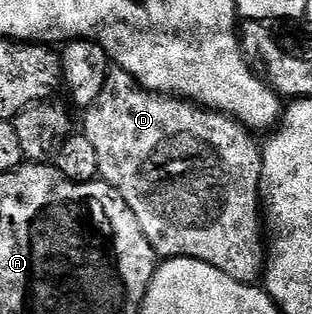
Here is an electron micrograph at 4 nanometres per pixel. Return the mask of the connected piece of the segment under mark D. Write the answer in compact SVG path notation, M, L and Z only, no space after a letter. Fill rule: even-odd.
M114 67L106 75L100 95L96 103L85 110L82 121L81 132L92 143L92 151L96 151L96 163L98 164L98 177L106 184L113 187L118 194L128 203L132 215L136 215L136 223L140 223L140 231L152 243L155 254L159 258L169 259L172 257L187 257L208 263L224 275L236 279L245 285L254 285L264 273L264 229L260 224L260 198L258 188L262 178L262 151L259 142L254 142L251 130L242 125L237 119L224 114L215 113L212 109L203 109L202 106L192 101L184 101L180 97L167 97L164 93L151 93L150 90L142 88L138 81L128 75L124 70Z

